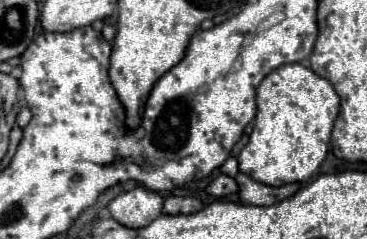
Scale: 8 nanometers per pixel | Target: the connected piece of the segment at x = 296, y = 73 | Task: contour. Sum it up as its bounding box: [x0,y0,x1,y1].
[239,64,339,186]

